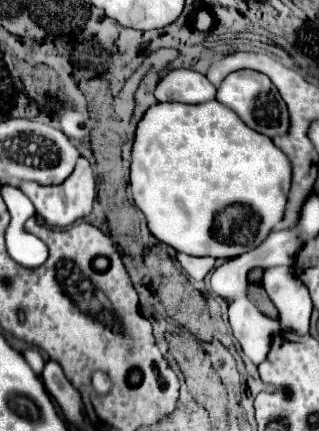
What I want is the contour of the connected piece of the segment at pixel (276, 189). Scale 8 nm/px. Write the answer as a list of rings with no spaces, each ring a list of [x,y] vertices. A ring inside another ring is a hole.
[[[206,101],[200,105],[156,103],[142,115],[142,119],[136,125],[136,135],[134,135],[132,155],[130,155],[130,189],[132,189],[134,205],[144,213],[146,225],[158,241],[174,247],[176,251],[182,251],[182,253],[194,255],[194,257],[232,259],[232,257],[238,257],[238,255],[242,255],[254,247],[258,247],[266,239],[270,229],[282,219],[284,205],[288,199],[288,189],[290,189],[290,161],[284,157],[284,153],[266,135],[260,135],[260,133],[252,131],[250,127],[246,127],[244,121],[232,109],[224,107],[218,101]]]

